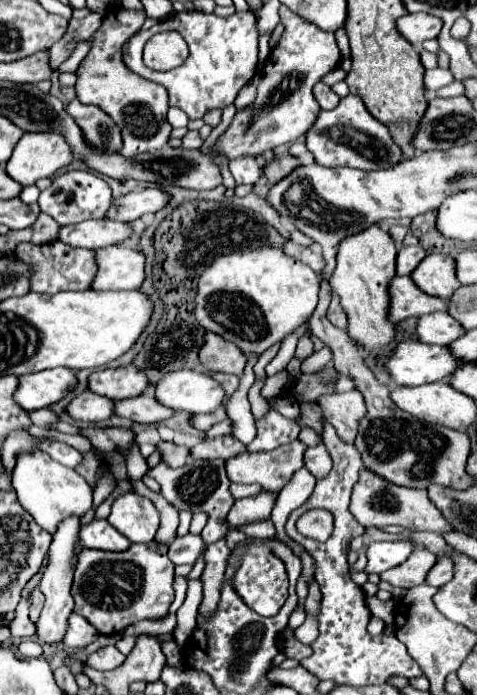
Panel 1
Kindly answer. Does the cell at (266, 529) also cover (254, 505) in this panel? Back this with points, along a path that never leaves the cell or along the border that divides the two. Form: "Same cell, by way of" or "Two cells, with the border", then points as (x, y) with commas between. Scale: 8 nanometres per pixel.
Two cells, with the border (238, 528), (252, 523), (261, 523), (265, 520), (270, 519)

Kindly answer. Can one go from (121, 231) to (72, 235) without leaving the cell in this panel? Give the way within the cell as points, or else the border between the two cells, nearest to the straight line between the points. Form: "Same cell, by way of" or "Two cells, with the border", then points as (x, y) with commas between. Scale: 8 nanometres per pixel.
Same cell, by way of (81, 239)

